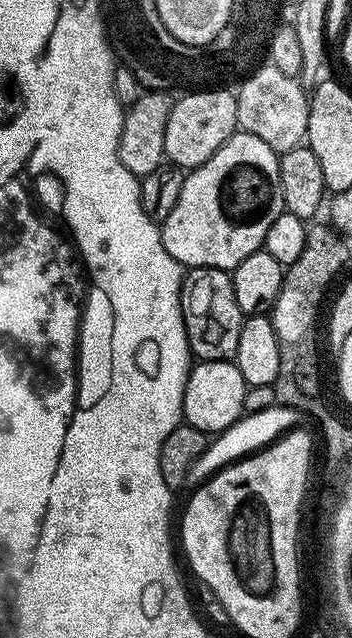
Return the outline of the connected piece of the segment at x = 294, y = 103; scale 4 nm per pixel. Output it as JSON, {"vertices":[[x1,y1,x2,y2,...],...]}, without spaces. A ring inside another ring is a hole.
{"vertices":[[273,65,259,66,257,70,241,80,237,88,238,127,252,133,279,153,303,146,308,129,310,100,305,86,295,76,280,73]]}

